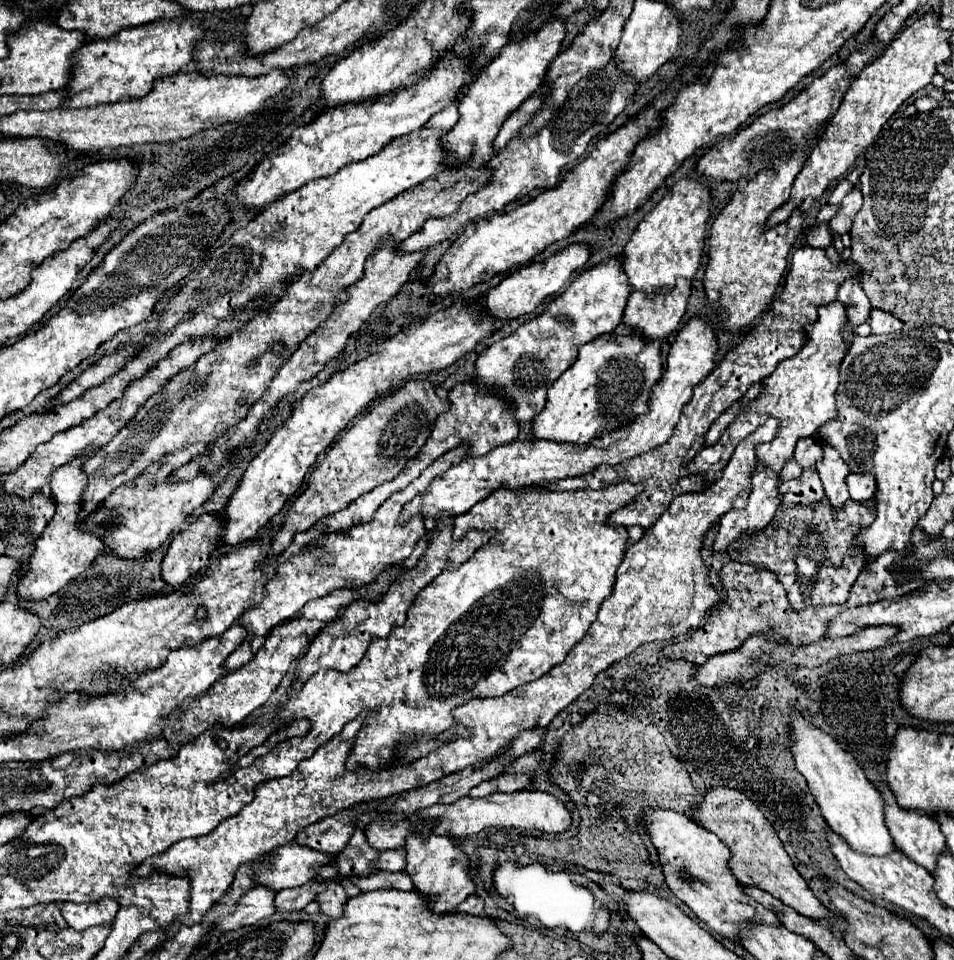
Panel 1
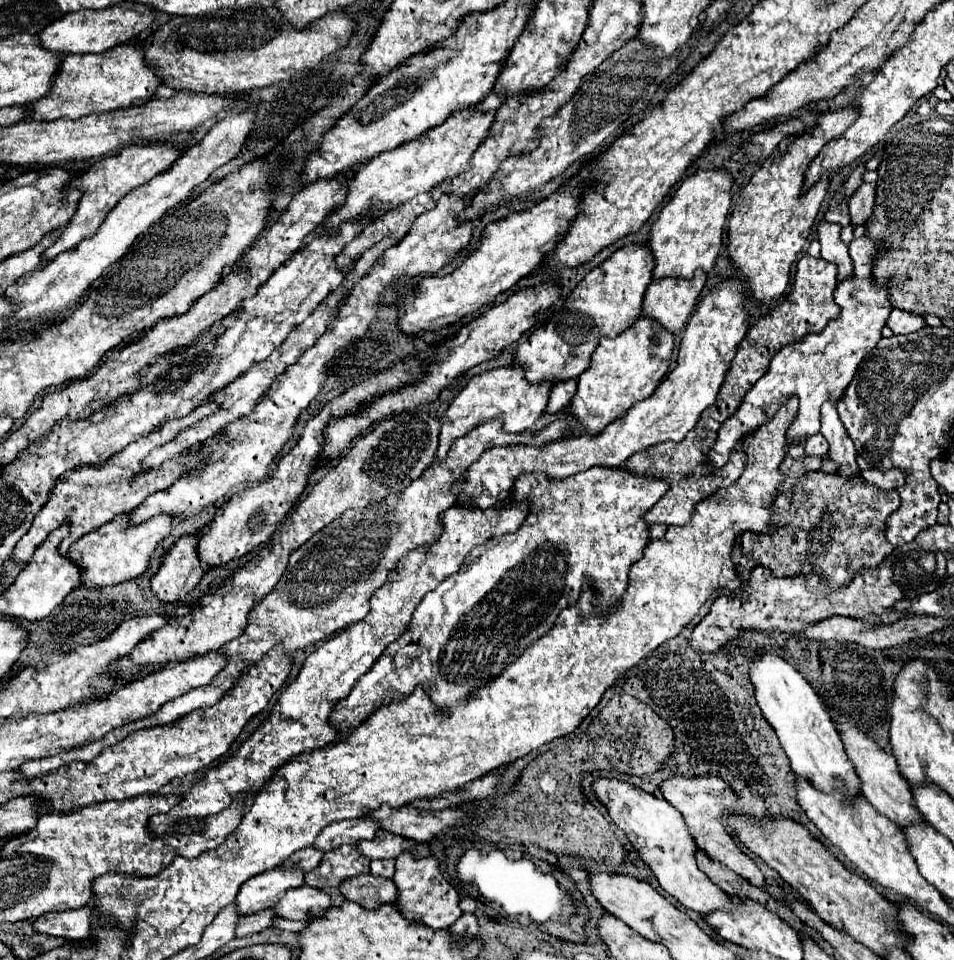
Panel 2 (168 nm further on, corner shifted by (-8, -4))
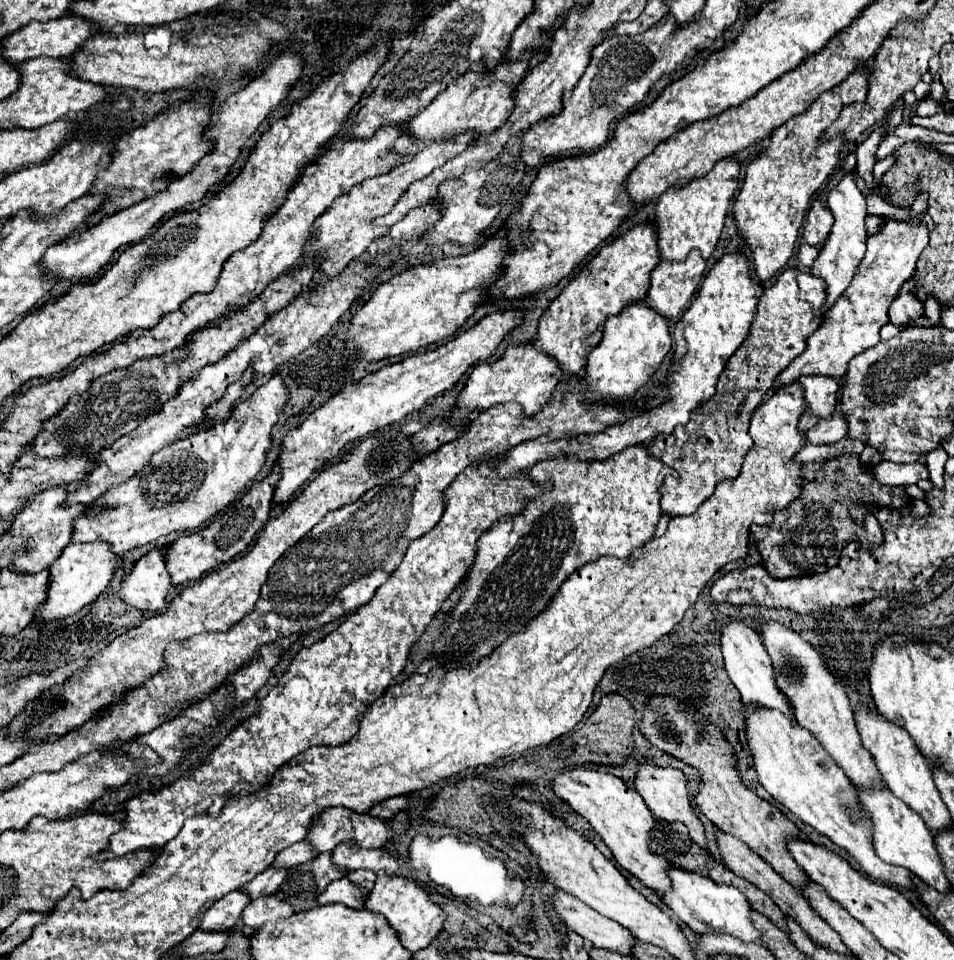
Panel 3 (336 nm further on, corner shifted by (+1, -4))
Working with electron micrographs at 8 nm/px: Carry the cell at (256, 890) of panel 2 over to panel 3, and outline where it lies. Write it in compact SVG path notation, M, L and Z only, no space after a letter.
M234 889L234 893L228 893L222 897L222 901L216 901L202 919L202 929L206 931L220 931L220 929L230 929L238 919L242 917L244 907L250 903L250 897L242 893L242 889Z

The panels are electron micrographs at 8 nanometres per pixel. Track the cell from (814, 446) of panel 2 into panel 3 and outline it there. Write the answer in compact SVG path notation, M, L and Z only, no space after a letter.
M832 413L830 419L820 419L808 433L806 433L806 443L808 445L826 445L826 443L836 443L842 437L846 437L848 425L844 417L838 413Z

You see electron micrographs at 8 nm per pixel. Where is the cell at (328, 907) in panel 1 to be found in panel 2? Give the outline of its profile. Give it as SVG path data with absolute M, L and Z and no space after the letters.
M307 885L287 889L283 901L273 907L277 917L283 919L307 919L313 913L323 913L327 907L331 907L331 897L319 889L311 889Z

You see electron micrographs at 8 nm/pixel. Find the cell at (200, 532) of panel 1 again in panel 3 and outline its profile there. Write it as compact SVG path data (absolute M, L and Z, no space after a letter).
M152 549L146 553L122 581L120 597L140 611L160 611L172 589L170 573L166 569L166 551Z

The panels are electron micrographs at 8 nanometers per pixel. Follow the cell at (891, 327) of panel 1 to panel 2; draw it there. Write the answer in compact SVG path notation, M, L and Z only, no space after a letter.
M893 309L893 311L891 311L891 317L887 319L887 327L891 327L891 331L893 331L895 335L919 331L923 325L925 325L925 321L923 321L921 315L907 313L907 311L903 311L903 309Z

